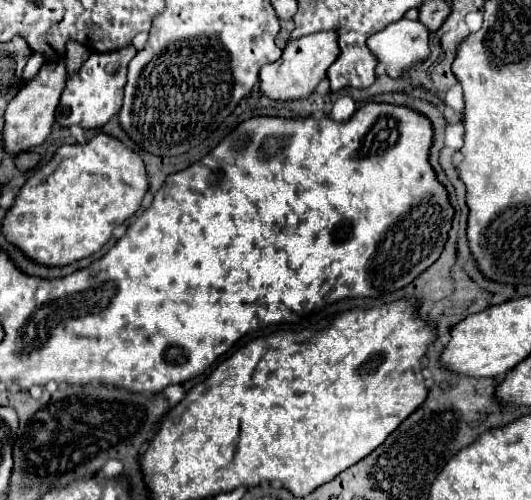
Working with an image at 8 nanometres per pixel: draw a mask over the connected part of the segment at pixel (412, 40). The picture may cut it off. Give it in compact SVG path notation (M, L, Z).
M401 18L391 26L375 32L367 40L367 48L385 66L385 74L399 80L409 68L429 58L429 30L419 20Z

